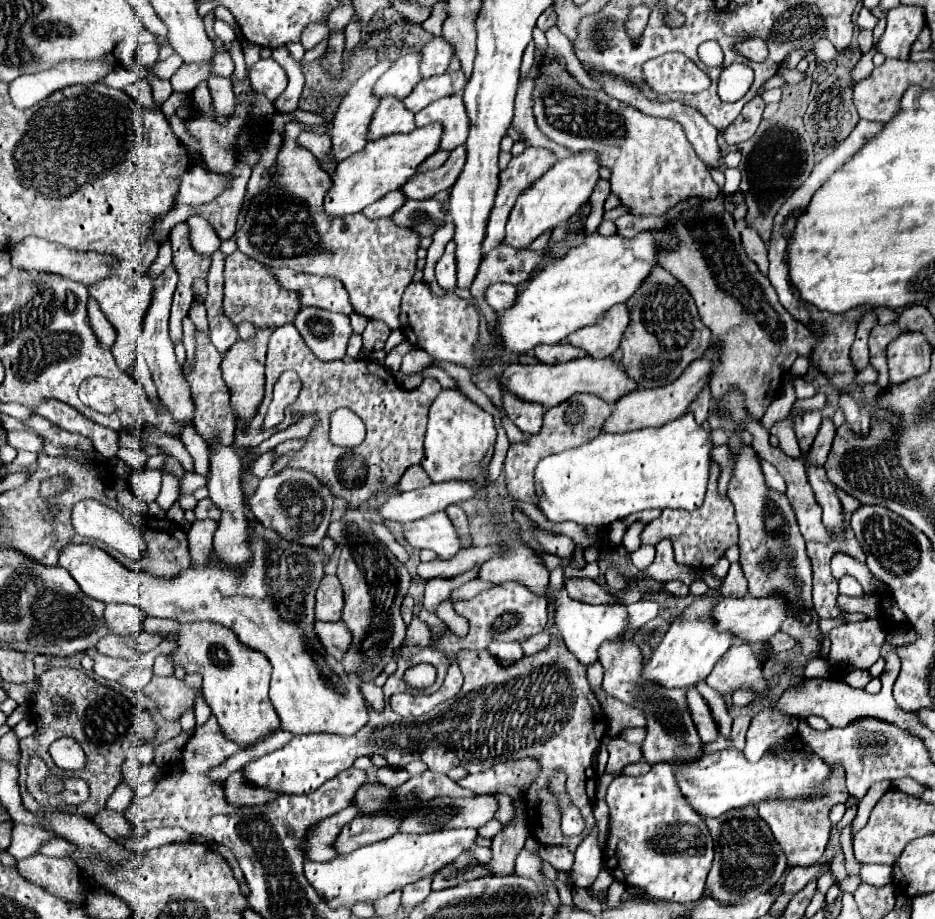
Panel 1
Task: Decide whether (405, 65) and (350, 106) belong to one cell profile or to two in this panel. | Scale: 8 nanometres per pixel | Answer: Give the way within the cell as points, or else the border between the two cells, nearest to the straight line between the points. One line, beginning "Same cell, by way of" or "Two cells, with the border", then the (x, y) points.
Two cells, with the border (381, 99), (378, 95), (375, 95), (373, 93), (373, 89), (375, 88), (376, 82), (382, 77), (382, 74), (385, 74), (392, 67), (393, 61)

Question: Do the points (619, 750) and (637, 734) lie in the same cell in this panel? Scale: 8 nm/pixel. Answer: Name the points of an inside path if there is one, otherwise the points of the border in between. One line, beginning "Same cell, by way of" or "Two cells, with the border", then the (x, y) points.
Two cells, with the border (618, 736), (620, 738), (623, 738), (628, 744), (641, 745)

